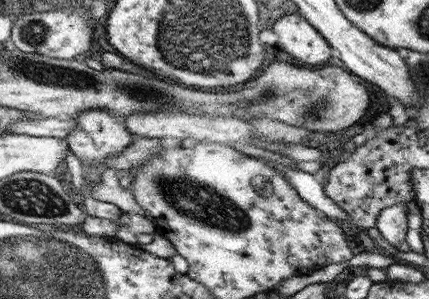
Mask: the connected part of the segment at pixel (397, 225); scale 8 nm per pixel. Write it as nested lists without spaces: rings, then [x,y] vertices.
[[[406,203],[393,204],[380,211],[375,226],[382,238],[392,246],[402,243],[408,230],[408,209]]]

